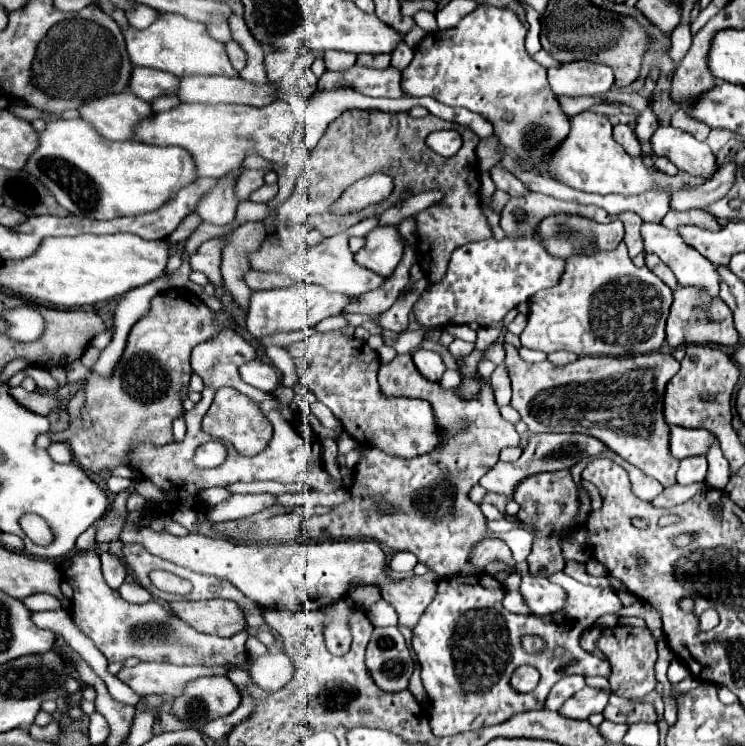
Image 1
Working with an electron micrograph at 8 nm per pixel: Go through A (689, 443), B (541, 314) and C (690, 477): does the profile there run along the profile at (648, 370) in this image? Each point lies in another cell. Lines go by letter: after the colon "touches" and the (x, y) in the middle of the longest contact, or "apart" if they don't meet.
A: touches (668, 447)
B: touches (619, 356)
C: touches (676, 471)

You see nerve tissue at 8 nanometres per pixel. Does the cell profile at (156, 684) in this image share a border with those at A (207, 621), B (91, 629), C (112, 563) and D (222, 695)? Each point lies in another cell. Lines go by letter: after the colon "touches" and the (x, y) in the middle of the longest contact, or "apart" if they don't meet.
A: apart
B: touches (181, 665)
C: apart
D: touches (195, 678)

